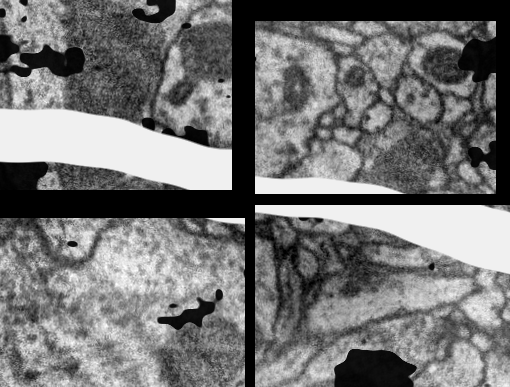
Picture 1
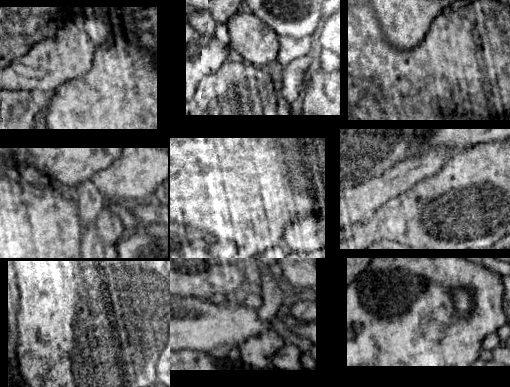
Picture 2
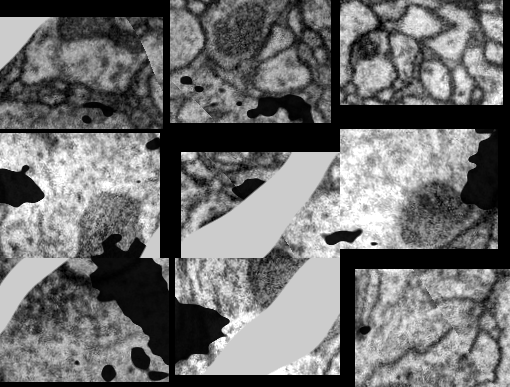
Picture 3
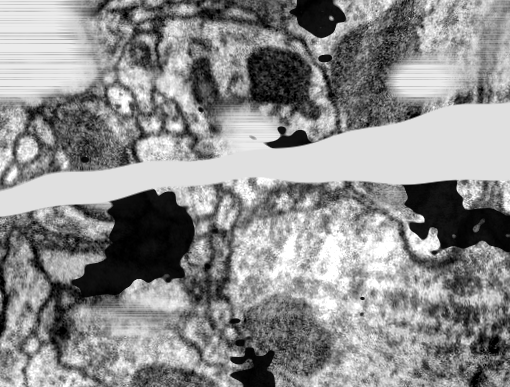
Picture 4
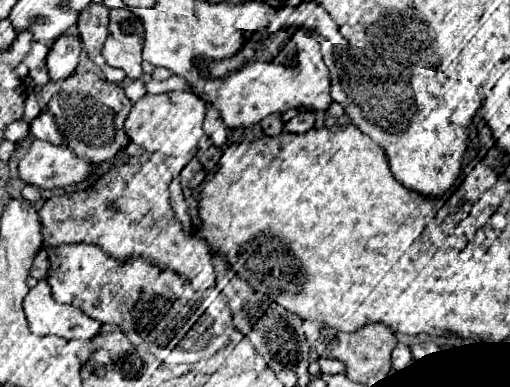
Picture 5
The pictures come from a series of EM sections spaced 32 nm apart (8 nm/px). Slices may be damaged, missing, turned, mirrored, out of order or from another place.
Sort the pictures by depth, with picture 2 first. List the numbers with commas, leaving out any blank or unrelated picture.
2, 1, 4, 5, 3

